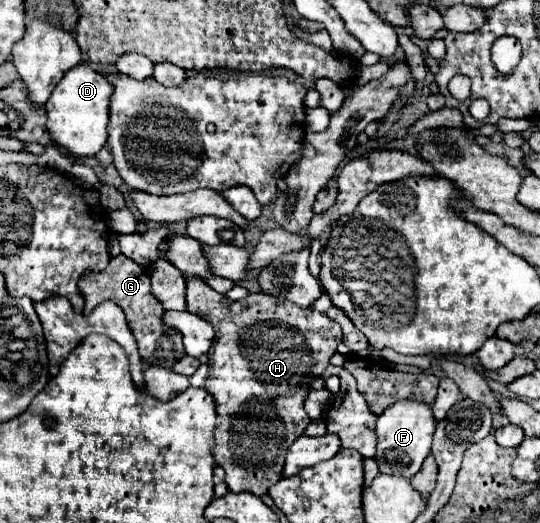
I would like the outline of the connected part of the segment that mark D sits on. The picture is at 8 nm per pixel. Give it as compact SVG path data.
M85 63L71 67L65 71L63 79L53 89L49 101L45 103L47 111L47 129L51 131L51 139L65 147L75 157L91 157L101 151L107 141L107 125L109 125L109 103L113 95L113 85L107 77Z

